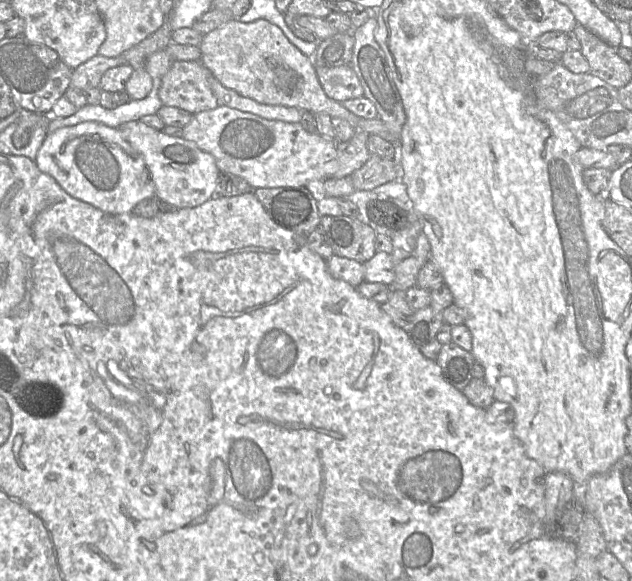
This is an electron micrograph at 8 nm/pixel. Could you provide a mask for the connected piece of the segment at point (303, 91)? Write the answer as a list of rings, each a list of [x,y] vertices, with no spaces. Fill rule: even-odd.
[[[232,19],[204,35],[199,48],[202,53],[200,62],[210,70],[223,86],[233,89],[244,97],[267,105],[297,107],[312,113],[327,113],[331,118],[337,117],[346,120],[355,130],[363,130],[369,134],[378,135],[389,142],[398,142],[399,145],[399,140],[392,135],[381,119],[378,117],[375,119],[359,117],[346,109],[340,102],[328,97],[319,83],[311,58],[296,48],[278,26],[267,20],[258,19],[243,23],[238,19]]]

